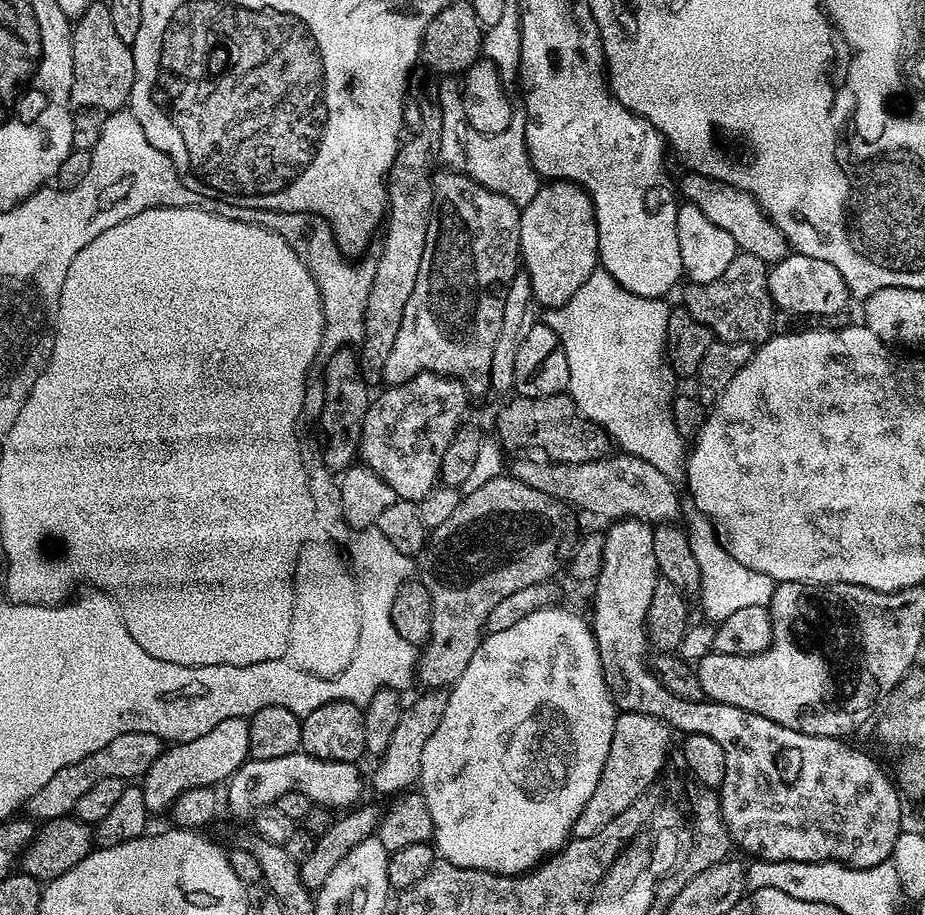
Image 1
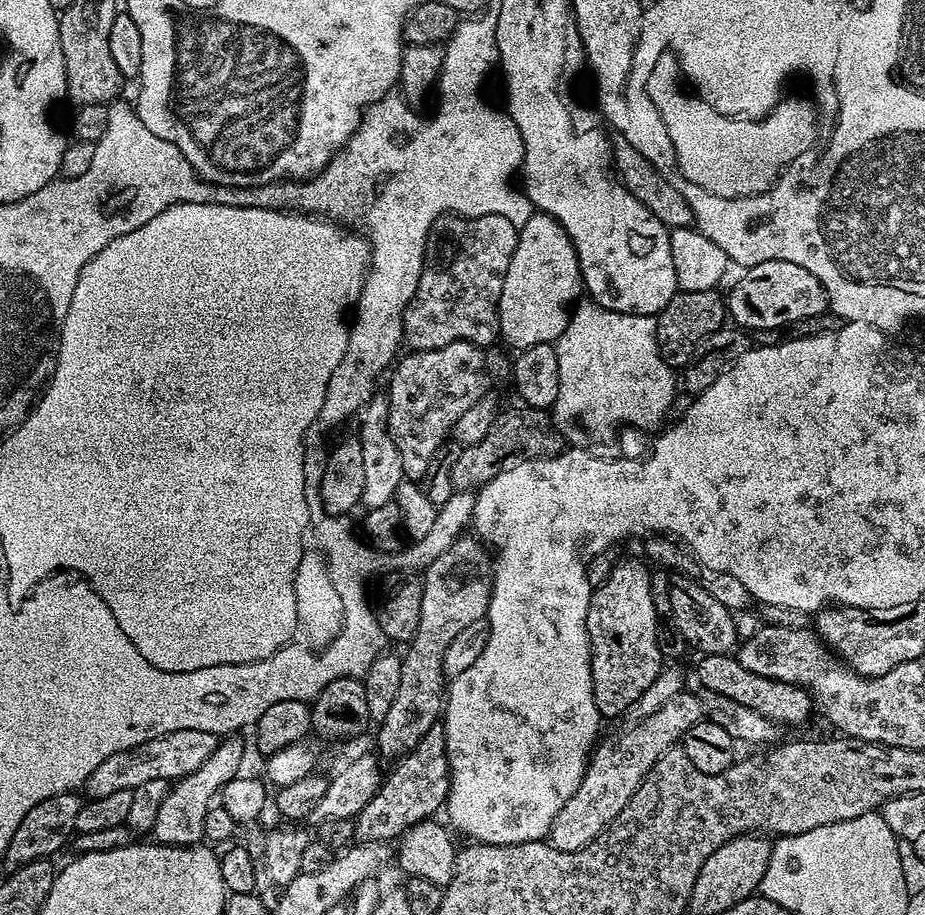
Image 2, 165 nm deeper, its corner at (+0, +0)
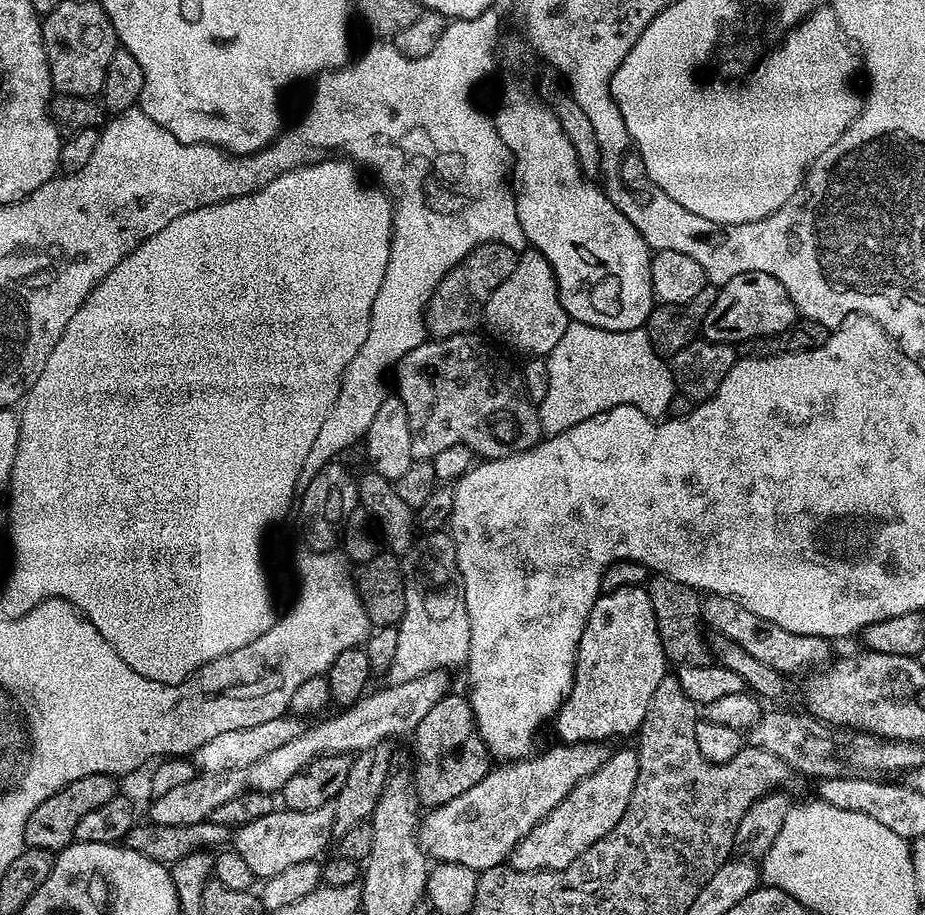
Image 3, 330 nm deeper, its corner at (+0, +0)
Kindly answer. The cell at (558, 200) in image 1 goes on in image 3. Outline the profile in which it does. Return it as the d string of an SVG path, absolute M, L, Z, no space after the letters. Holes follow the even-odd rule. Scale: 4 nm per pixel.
M528 250L517 259L510 278L490 294L482 320L498 339L525 352L525 357L547 358L552 353L562 334L566 334L570 318L560 301L554 270L541 252Z

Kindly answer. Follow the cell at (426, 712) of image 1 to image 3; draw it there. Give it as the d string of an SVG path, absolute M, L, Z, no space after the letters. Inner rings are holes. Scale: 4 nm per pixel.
M335 803L318 806L318 810L306 810L305 812L274 810L254 822L243 824L235 829L234 851L242 854L242 859L250 865L253 877L267 878L298 862L323 857L328 839L334 836L334 822Z

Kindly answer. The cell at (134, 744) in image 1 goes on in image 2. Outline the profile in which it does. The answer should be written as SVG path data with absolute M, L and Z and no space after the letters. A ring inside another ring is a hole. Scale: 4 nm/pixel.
M174 730L170 734L150 738L150 742L142 742L118 754L110 754L106 762L98 762L98 766L94 766L90 778L86 778L82 786L83 795L93 800L103 798L105 794L114 794L117 790L132 790L154 779L175 782L198 770L198 766L202 766L202 762L206 762L206 758L214 754L217 743L217 736L206 730Z

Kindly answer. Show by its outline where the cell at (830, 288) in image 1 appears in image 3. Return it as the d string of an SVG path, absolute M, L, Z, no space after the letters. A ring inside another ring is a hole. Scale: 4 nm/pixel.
M747 272L730 278L717 291L714 306L704 319L703 339L713 340L719 344L740 346L743 340L756 340L759 336L776 336L788 327L795 325L798 313L790 294L786 294L786 286L778 282L770 274Z

